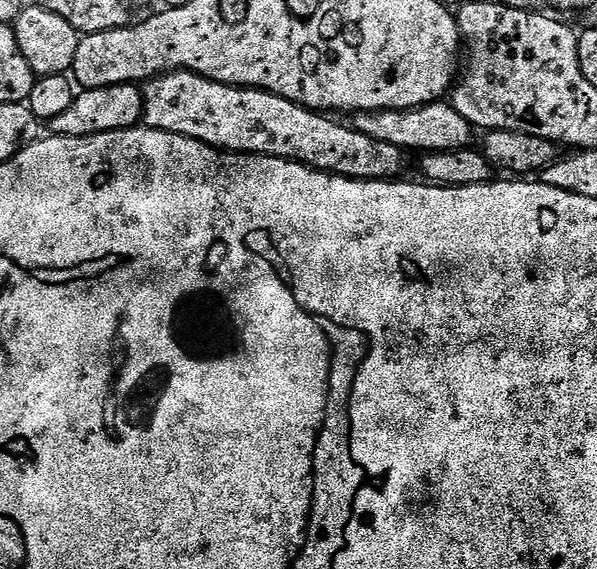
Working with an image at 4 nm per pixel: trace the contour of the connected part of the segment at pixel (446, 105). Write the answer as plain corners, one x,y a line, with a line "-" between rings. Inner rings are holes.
451,102
423,104
420,108
404,110
382,110
381,112
358,112
351,117
350,127
366,134
366,138
378,138
378,142
390,142
409,153
453,152
469,147
473,143
472,124

